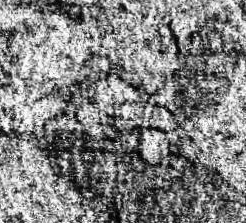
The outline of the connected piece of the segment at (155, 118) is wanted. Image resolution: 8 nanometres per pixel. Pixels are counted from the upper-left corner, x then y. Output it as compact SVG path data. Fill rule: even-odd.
M152 106L148 124L154 126L154 128L158 128L158 130L170 132L170 130L176 126L176 118L174 118L174 114L168 112L166 108L162 108L162 106Z

